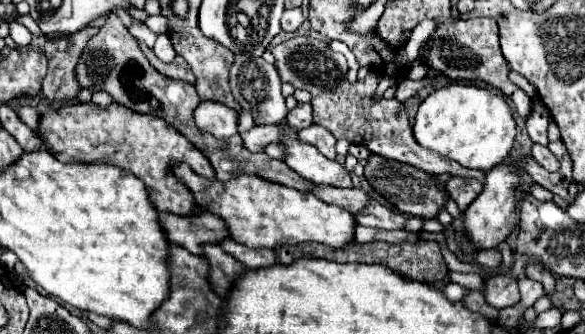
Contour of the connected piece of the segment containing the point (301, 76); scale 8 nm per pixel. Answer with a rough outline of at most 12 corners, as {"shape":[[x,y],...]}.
{"shape":[[328,40],[274,46],[280,80],[312,94],[336,140],[430,174],[478,178],[414,142],[408,112],[374,100],[382,76],[346,82]]}

